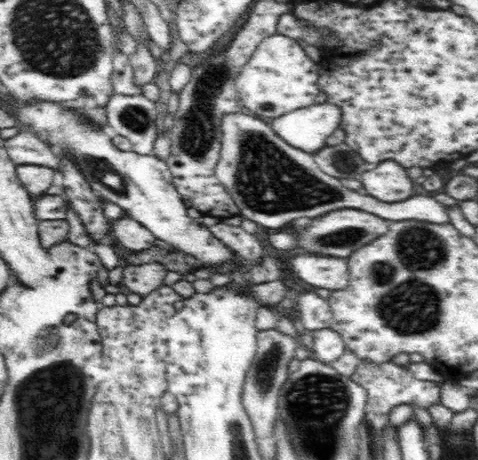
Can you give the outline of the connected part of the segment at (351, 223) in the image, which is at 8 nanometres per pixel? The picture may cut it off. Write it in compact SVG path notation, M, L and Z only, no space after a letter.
M336 210L332 214L320 216L320 220L314 220L312 228L302 238L300 238L300 234L292 234L292 232L278 232L278 234L270 236L269 243L278 250L298 246L298 248L304 248L306 252L318 252L318 254L346 258L346 256L350 256L350 252L376 240L380 234L384 234L384 230L388 230L388 222L384 222L384 218L372 218L372 214L364 214L362 210Z

